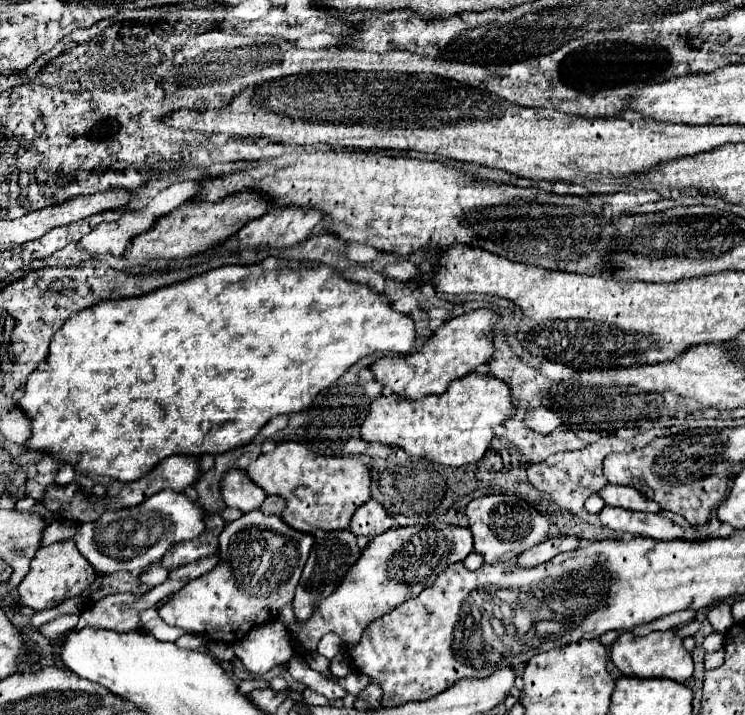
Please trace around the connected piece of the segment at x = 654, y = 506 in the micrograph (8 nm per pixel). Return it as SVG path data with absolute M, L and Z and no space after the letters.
M607 485L603 491L599 491L599 495L605 499L607 505L613 505L613 507L645 511L645 513L661 513L659 503L653 503L643 493L639 493L627 485Z

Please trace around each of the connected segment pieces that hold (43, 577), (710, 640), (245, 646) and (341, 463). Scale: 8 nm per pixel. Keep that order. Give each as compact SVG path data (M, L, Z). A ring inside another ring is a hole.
M67 539L67 541L53 543L49 547L37 549L37 553L31 561L31 569L25 575L23 583L19 585L19 595L23 599L23 607L43 611L43 609L51 609L51 607L59 605L61 601L69 599L69 597L81 595L85 589L89 589L89 585L95 579L97 579L97 573L91 567L91 563L87 563L87 559L83 559L83 555L79 555L79 549L75 547L75 543L71 543L71 539Z
M713 632L705 638L702 647L706 652L715 652L723 647L724 641L724 635Z
M273 619L249 631L243 641L233 645L235 657L251 675L265 675L277 665L285 665L293 657L289 631L281 619Z
M281 441L277 447L269 453L259 455L247 469L245 473L255 481L267 495L279 495L285 501L289 501L289 521L285 521L289 527L301 533L313 535L315 531L343 531L349 529L351 517L361 507L365 501L371 497L371 471L369 467L355 459L355 457L321 457L309 451L305 445L295 443L295 441Z

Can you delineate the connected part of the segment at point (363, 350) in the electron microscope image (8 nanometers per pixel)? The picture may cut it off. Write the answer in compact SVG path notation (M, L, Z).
M267 257L259 265L243 267L243 265L225 265L213 269L209 273L197 275L183 283L141 295L131 299L117 299L107 303L97 303L95 307L83 309L69 317L69 321L51 337L49 357L47 357L47 371L43 377L29 375L25 383L25 395L19 399L19 409L31 421L31 437L25 441L29 451L41 451L45 455L55 457L61 463L77 465L77 475L97 477L109 475L117 481L129 483L137 481L145 473L149 473L159 461L171 455L219 455L231 451L235 447L243 447L259 433L259 429L275 415L297 413L311 403L311 399L325 387L333 385L353 363L371 355L371 353L388 352L405 355L413 347L415 329L413 321L405 313L397 313L387 303L385 295L373 293L371 287L361 283L351 283L343 279L341 273L327 265L311 265L297 269L297 261L285 261L277 257Z

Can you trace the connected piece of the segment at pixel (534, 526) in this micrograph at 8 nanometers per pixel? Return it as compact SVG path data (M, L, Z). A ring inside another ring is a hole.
M515 495L477 497L467 505L467 517L475 541L475 551L481 553L485 557L485 563L489 565L515 559L527 547L545 541L549 531L549 521L539 511L535 511L527 501Z

